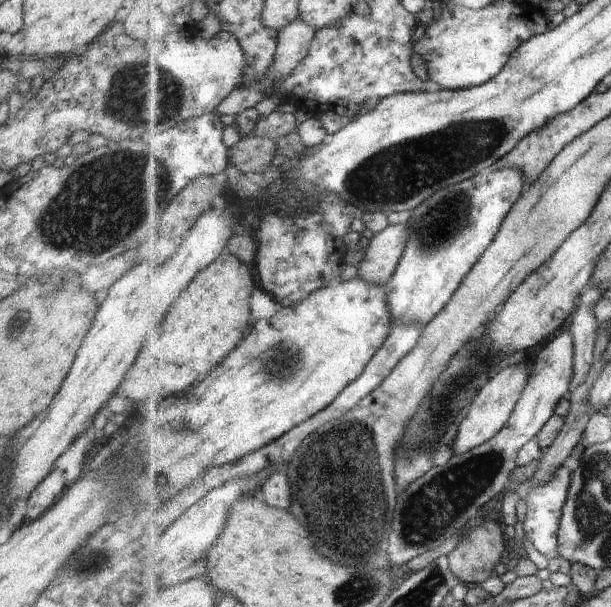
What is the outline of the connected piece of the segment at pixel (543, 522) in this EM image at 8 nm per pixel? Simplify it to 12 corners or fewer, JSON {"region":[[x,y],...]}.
{"region":[[562,467],[533,486],[519,526],[548,560],[561,557],[559,532],[573,473]]}

